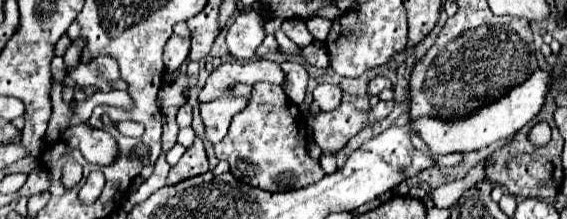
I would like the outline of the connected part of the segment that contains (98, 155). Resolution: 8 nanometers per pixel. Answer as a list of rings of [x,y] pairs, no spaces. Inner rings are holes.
[[[86,123],[62,133],[68,145],[76,145],[84,159],[94,165],[112,165],[118,159],[118,141],[102,129],[92,129]]]

